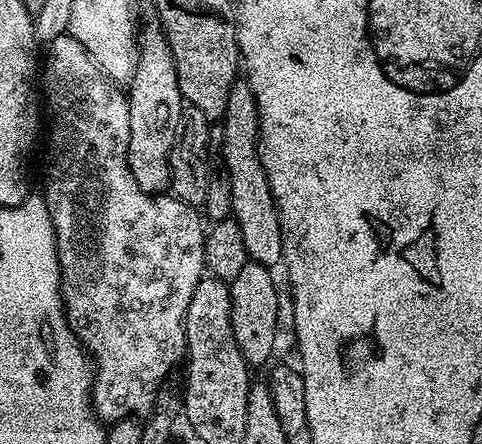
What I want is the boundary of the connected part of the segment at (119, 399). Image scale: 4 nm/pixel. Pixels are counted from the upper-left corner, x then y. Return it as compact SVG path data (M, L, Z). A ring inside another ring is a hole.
M70 32L61 34L46 46L45 60L41 65L41 93L45 98L46 116L47 113L51 116L51 138L47 141L47 182L41 189L41 196L49 207L49 219L53 219L59 260L61 312L67 319L67 325L75 332L79 344L87 350L94 365L91 408L95 410L96 417L104 423L120 421L132 415L143 415L156 404L163 380L170 375L171 368L178 361L180 364L184 360L187 351L187 336L183 320L185 311L189 307L189 299L193 299L193 287L197 287L197 283L205 276L203 264L205 221L196 206L186 205L184 201L179 201L173 195L152 195L141 191L141 187L137 187L137 179L133 179L127 162L129 103L126 92L99 70L99 64L89 55L89 51L85 51L85 47L81 47L81 43L77 43L77 39L71 37Z

